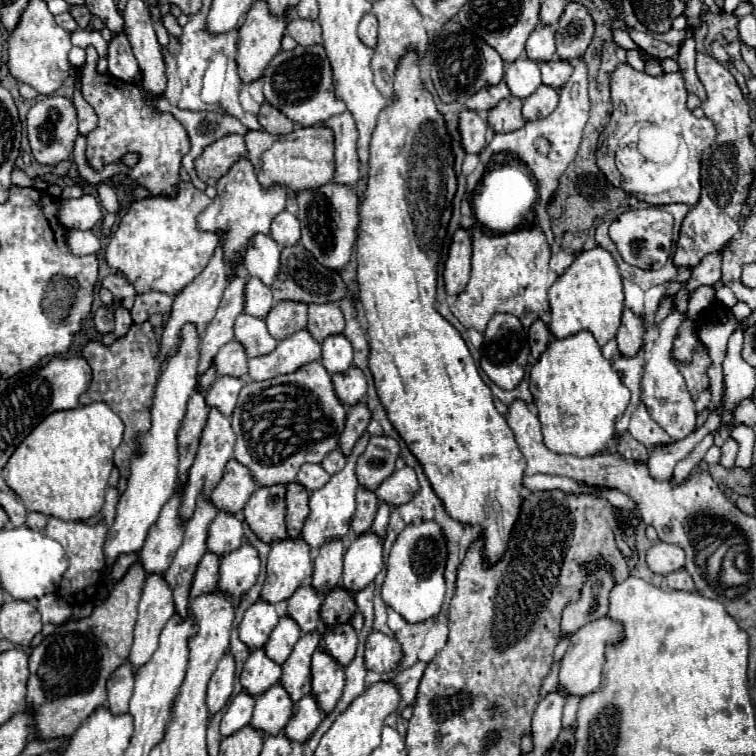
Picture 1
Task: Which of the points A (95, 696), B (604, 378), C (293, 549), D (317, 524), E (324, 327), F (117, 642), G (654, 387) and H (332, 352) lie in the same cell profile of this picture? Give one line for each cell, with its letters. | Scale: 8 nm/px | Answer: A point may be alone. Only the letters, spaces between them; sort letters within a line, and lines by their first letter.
A F
B
C
D
E
G
H

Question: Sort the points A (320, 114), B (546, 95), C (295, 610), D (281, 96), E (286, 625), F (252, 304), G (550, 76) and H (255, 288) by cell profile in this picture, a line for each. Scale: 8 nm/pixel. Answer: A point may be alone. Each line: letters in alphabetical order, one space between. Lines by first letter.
A D
B
C
E
F H
G

